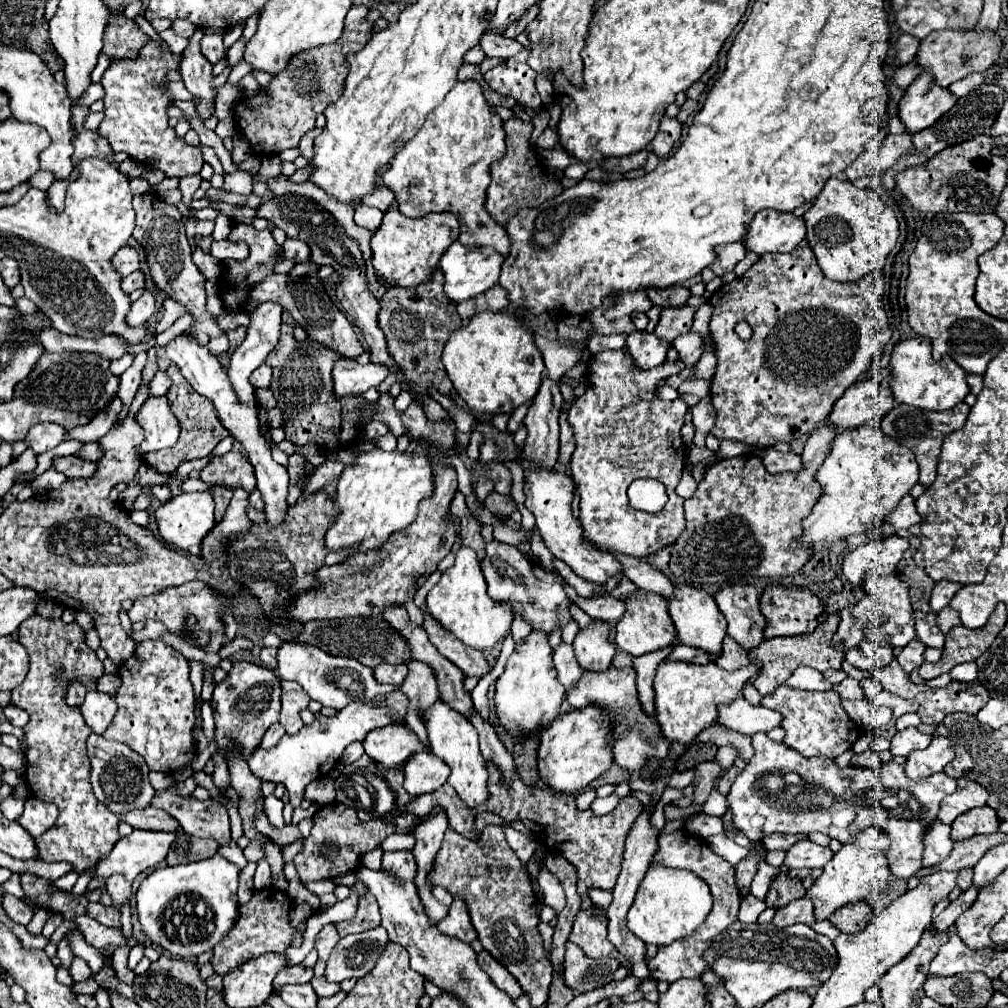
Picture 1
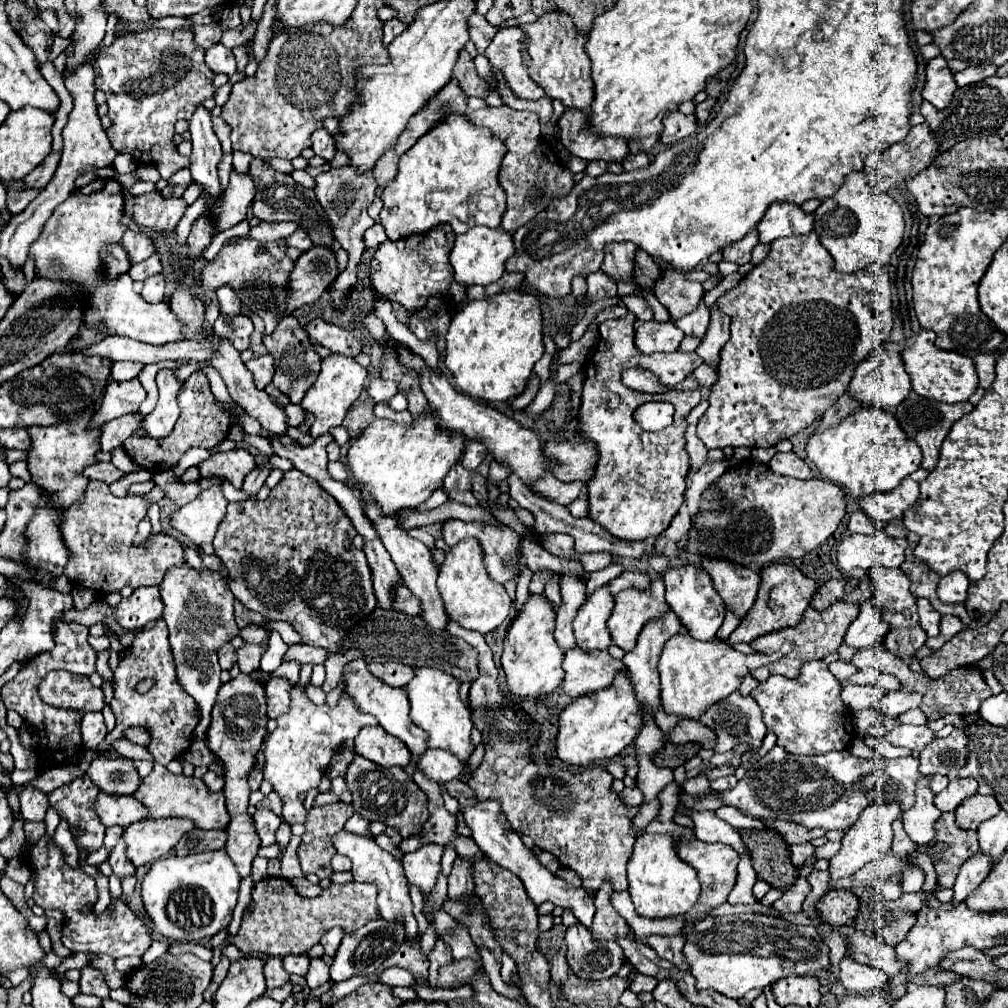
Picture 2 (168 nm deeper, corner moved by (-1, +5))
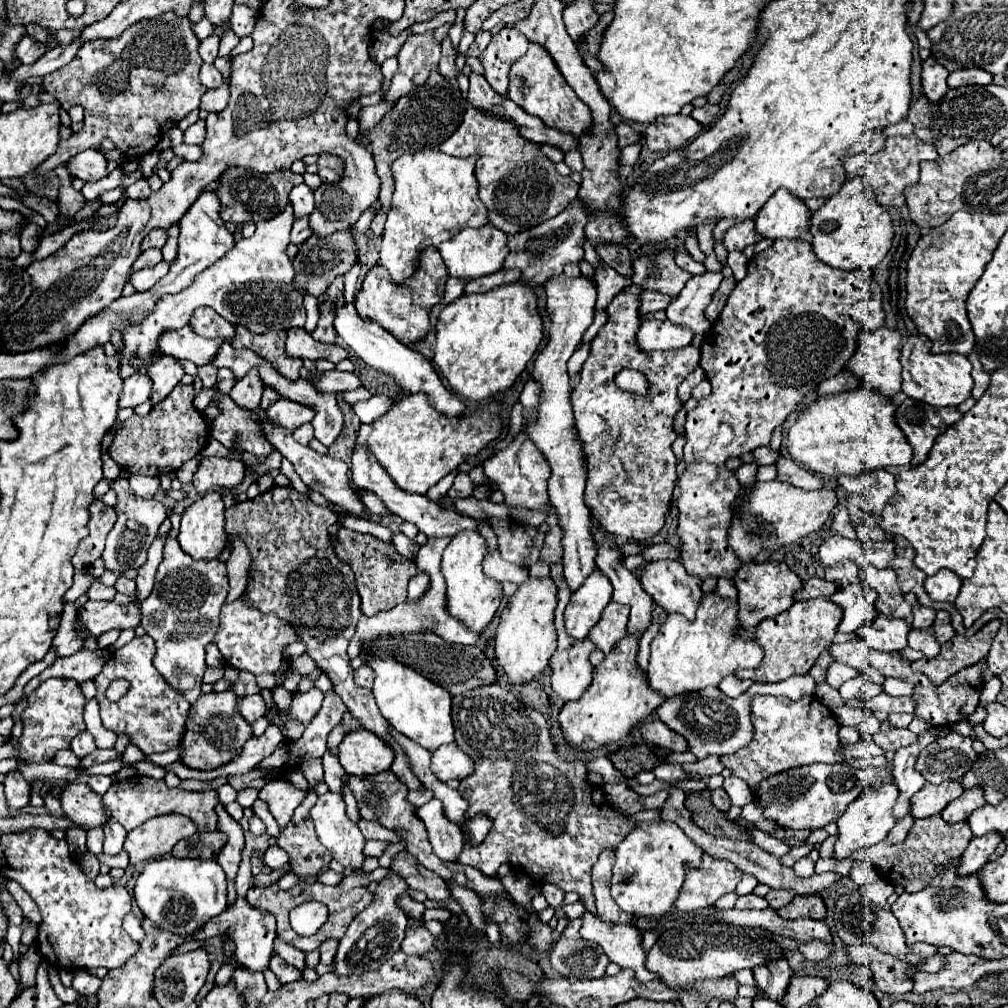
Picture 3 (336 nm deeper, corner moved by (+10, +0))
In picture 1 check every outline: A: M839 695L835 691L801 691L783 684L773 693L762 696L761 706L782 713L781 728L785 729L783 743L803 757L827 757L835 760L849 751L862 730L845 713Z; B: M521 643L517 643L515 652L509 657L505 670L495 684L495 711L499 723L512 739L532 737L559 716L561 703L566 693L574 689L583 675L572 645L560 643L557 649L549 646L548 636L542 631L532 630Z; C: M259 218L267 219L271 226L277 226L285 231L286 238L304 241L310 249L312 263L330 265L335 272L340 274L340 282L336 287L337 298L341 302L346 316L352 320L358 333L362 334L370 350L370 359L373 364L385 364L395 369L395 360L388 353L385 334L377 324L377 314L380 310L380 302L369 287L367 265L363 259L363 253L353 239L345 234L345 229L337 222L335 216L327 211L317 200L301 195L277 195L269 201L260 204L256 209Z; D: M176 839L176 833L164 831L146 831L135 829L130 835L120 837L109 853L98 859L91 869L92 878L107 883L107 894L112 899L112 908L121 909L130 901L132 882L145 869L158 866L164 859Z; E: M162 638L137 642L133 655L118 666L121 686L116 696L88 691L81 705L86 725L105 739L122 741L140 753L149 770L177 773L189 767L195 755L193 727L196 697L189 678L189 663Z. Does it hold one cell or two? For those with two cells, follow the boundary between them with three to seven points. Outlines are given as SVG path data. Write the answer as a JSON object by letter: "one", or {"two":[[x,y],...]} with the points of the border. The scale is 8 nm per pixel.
{"A":"one","B":{"two":[[554,650],[551,657],[553,667],[556,670],[556,678],[566,692]]},"C":"one","D":{"two":[[106,881],[112,874],[118,873],[131,882]]},"E":{"two":[[116,696],[117,707],[114,716],[102,734]]}}

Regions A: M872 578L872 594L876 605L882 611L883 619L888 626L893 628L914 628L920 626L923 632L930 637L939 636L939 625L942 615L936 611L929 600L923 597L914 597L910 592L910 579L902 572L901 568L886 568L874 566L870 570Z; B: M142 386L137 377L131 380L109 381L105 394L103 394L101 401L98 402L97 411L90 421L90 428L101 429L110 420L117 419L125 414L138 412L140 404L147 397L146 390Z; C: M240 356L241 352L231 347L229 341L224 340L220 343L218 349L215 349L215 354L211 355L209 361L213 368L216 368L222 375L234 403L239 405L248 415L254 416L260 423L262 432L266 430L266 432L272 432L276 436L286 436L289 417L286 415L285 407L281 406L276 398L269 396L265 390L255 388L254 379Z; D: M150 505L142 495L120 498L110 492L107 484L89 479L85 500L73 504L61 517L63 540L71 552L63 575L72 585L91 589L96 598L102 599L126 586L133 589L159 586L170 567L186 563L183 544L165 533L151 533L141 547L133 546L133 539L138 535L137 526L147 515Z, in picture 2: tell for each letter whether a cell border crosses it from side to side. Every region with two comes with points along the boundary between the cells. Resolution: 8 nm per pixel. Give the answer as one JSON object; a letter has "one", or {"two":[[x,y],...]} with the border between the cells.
{"A":{"two":[[917,597],[916,607],[919,625]]},"B":"one","C":"one","D":"one"}

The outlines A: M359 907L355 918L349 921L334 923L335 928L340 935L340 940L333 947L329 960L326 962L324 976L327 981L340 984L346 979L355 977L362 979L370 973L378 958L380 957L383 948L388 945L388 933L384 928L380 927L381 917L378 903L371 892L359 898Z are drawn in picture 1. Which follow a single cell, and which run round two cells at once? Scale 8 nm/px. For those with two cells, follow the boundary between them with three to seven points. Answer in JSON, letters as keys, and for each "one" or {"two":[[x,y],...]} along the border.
{"A":{"two":[[379,926],[346,934],[340,938]]}}

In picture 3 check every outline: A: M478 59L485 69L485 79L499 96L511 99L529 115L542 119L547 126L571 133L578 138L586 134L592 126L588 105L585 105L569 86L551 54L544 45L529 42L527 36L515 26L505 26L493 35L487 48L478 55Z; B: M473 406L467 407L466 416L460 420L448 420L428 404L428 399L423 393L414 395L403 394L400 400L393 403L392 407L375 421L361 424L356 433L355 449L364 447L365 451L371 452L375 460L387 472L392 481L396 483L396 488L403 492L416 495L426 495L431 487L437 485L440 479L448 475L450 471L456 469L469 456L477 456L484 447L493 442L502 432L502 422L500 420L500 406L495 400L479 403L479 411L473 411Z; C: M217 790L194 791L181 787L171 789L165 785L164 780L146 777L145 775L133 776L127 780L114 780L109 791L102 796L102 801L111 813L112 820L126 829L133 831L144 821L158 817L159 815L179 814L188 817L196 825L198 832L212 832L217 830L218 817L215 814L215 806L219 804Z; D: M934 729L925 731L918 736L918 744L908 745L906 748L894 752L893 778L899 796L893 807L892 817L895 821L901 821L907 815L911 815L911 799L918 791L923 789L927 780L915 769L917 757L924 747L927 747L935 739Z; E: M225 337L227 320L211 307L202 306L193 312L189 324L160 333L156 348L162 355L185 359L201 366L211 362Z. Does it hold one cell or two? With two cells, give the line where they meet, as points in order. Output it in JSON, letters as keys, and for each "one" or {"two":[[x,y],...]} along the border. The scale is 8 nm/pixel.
{"A":{"two":[[529,42],[525,52],[509,67],[508,97]]},"B":"one","C":"one","D":"one","E":{"two":[[189,323],[199,334],[206,337],[218,337],[221,340]]}}

